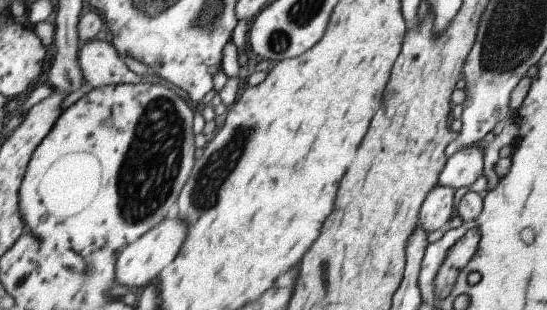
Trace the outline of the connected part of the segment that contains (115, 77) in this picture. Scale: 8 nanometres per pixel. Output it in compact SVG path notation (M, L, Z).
M108 40L84 42L77 52L77 64L86 89L115 84L141 83L142 77L130 71Z

